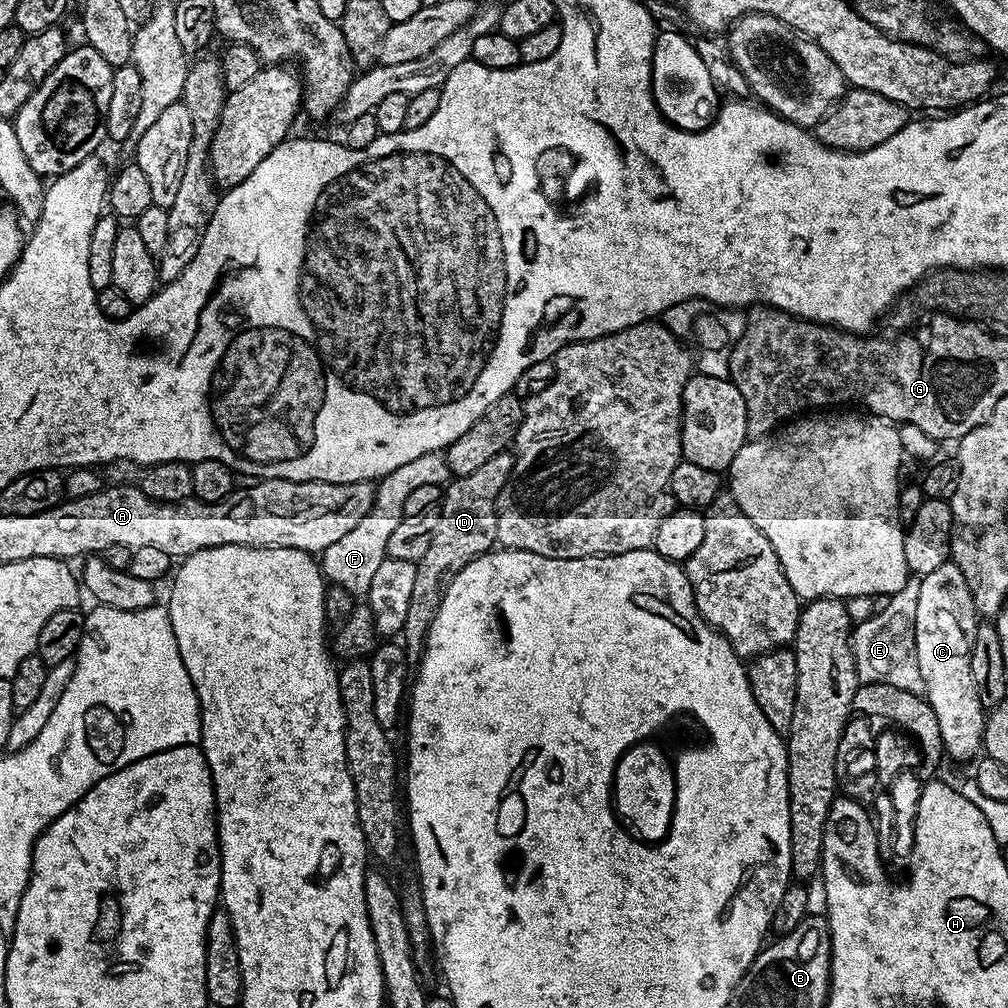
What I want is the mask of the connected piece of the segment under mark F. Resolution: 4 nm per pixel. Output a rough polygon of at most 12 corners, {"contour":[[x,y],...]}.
{"contour":[[443,455],[379,481],[366,518],[319,557],[329,585],[367,597],[405,517],[406,483],[443,485]]}

